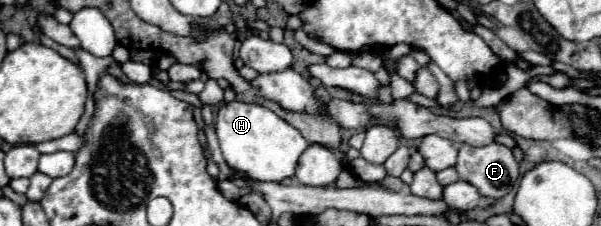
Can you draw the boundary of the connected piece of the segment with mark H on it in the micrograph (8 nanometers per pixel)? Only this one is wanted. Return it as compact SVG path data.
M233 100L219 108L215 130L219 136L219 146L225 162L231 168L237 166L243 172L249 172L249 176L253 176L255 180L281 182L283 178L293 176L299 156L309 146L301 132L297 132L297 128L279 118L273 110L259 104L247 104L241 100Z

